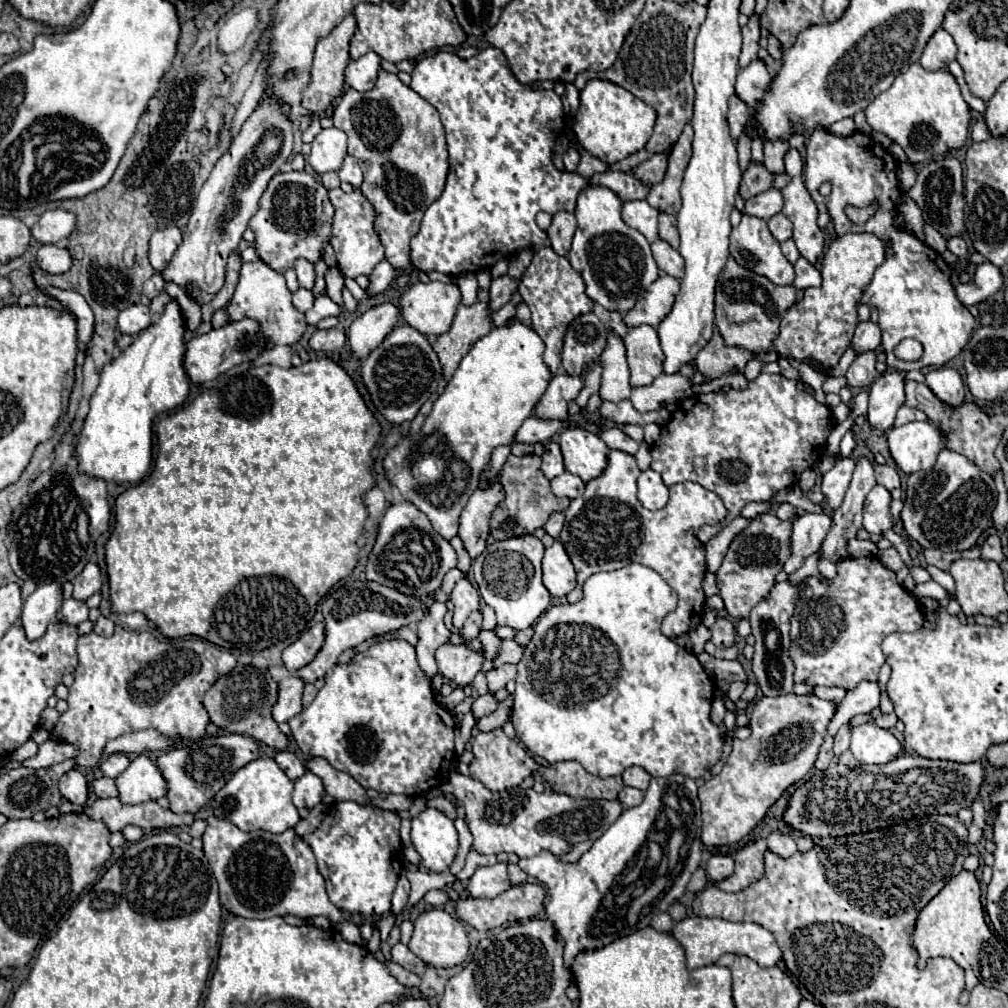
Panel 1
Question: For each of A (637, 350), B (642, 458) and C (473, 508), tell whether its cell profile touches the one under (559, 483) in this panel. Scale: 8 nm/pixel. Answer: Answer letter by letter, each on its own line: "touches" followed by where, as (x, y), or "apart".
A: apart
B: apart
C: apart

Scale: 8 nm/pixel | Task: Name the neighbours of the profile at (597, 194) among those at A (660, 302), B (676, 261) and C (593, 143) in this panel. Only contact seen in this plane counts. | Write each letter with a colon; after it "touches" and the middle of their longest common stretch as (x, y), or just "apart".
A: touches (641, 294)
B: touches (654, 258)
C: apart

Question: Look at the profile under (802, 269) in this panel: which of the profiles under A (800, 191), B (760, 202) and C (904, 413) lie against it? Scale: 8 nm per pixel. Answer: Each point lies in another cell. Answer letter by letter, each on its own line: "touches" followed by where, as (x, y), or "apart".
A: touches (808, 260)
B: apart
C: apart

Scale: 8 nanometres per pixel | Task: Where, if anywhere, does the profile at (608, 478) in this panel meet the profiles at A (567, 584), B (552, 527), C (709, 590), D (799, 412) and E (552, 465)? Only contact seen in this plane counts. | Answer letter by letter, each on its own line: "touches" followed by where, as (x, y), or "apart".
A: touches (571, 564)
B: touches (562, 526)
C: touches (702, 586)
D: touches (715, 494)
E: apart

